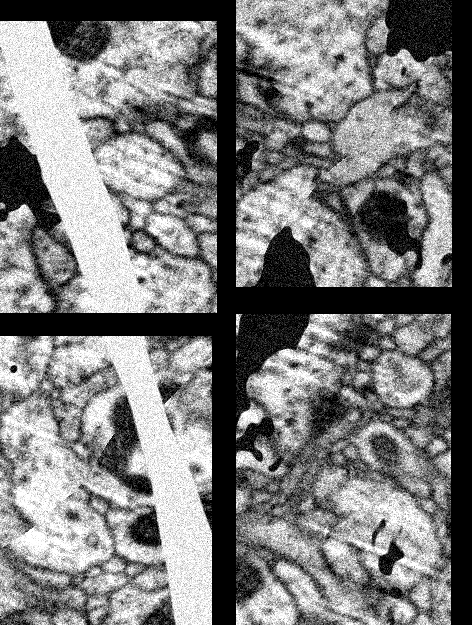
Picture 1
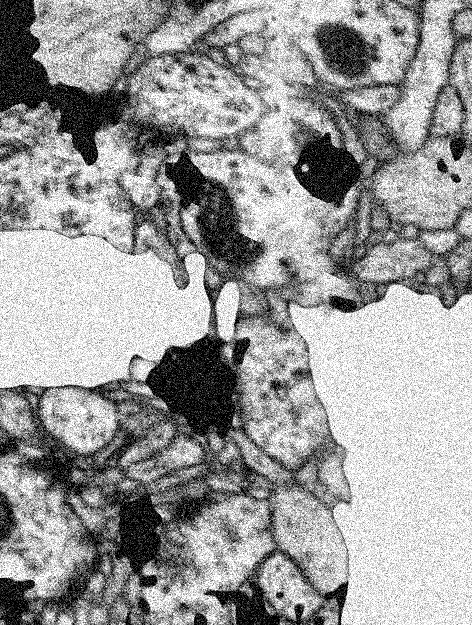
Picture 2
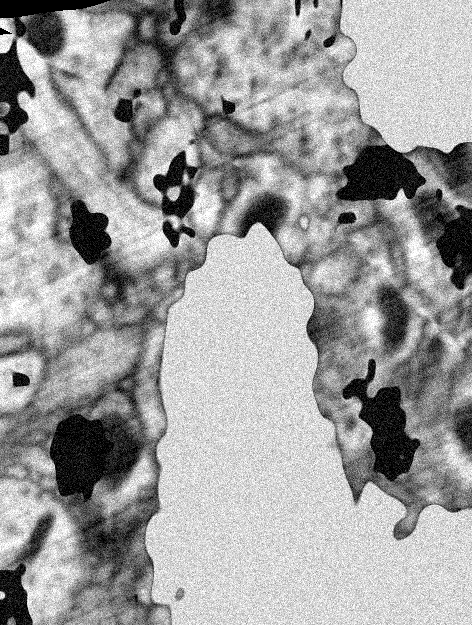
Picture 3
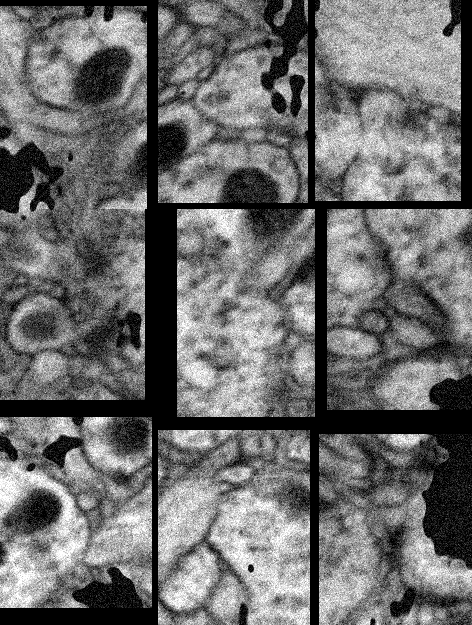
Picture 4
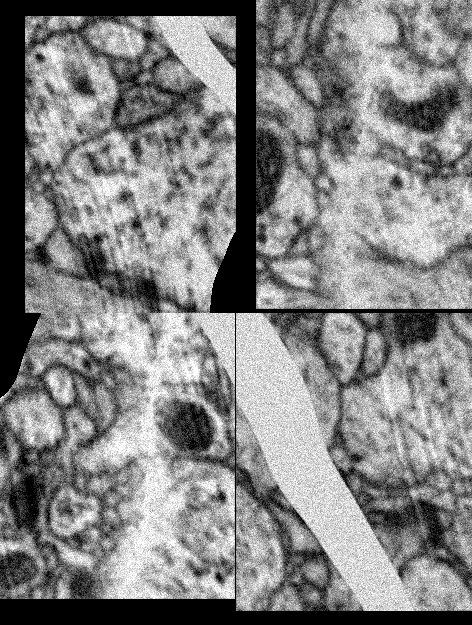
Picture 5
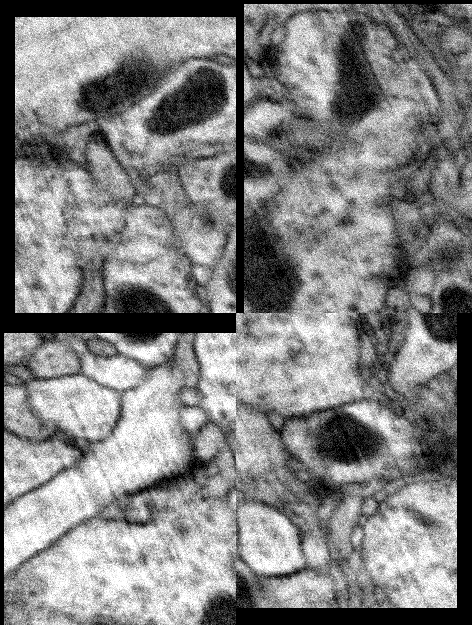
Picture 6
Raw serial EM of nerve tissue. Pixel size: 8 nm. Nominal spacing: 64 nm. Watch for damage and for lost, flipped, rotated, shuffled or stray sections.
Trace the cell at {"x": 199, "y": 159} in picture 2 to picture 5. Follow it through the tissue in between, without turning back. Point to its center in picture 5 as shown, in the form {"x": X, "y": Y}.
{"x": 421, "y": 109}

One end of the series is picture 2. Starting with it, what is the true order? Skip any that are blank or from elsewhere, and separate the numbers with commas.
2, 4, 1, 5, 3, 6

